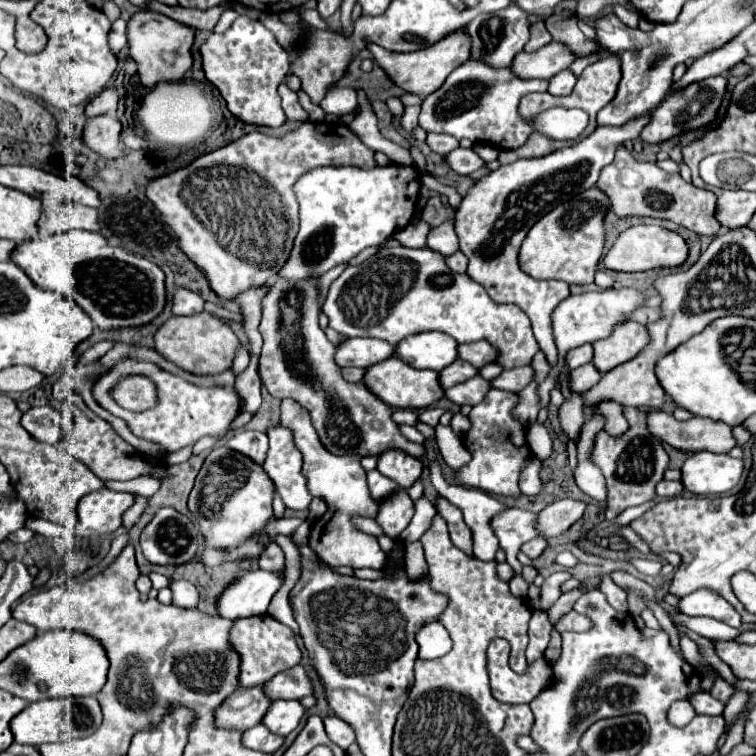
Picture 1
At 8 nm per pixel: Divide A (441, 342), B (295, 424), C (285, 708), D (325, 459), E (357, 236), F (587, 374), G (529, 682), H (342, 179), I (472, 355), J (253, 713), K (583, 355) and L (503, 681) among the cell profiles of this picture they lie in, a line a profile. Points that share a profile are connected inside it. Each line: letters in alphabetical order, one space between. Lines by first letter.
A
B D
C
E H
F
G L
I
J
K

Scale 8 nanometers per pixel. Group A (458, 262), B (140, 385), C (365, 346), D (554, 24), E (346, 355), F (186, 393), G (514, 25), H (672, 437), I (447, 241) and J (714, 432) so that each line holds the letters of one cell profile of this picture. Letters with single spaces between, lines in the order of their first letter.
A
B
C E
D
F
G
H J
I

